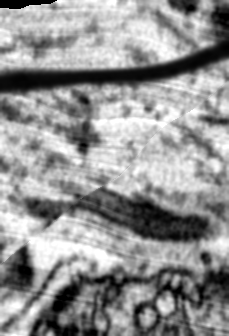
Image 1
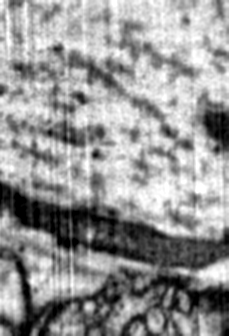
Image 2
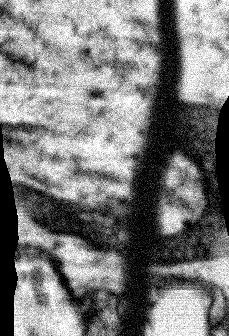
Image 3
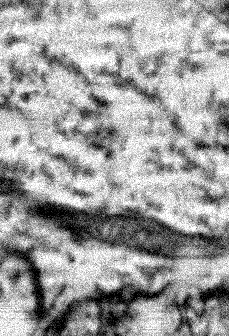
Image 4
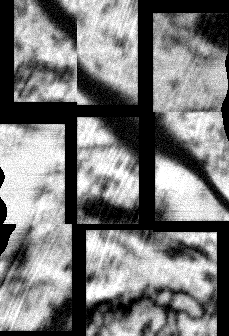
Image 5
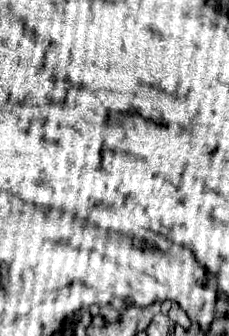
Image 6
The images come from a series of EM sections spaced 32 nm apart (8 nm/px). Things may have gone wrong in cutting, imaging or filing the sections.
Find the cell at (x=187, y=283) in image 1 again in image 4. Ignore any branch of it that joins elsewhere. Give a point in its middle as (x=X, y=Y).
(x=196, y=298)

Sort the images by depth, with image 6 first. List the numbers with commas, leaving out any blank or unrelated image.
6, 5, 1, 4, 2, 3

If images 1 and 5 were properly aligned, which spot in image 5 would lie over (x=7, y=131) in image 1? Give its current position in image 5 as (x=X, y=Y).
(x=18, y=139)

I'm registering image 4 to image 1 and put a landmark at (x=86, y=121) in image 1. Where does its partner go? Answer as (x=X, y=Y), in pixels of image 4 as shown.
(x=112, y=126)

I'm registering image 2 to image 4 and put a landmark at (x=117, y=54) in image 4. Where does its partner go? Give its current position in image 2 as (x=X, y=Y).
(x=132, y=52)

